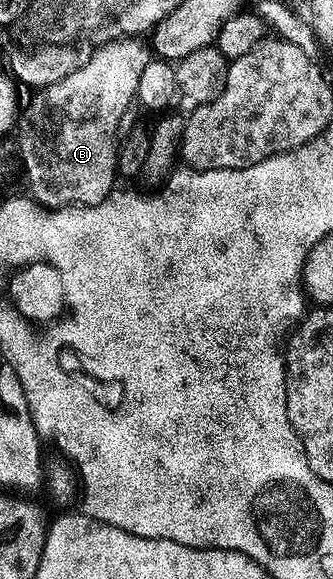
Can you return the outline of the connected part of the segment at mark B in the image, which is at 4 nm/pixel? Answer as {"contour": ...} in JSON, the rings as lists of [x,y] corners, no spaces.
{"contour":[[[127,38],[105,44],[80,70],[39,91],[27,108],[25,105],[16,132],[16,156],[21,171],[26,171],[29,195],[43,208],[91,208],[115,191],[120,118],[131,111],[140,73],[152,58],[151,49],[142,42]]]}

